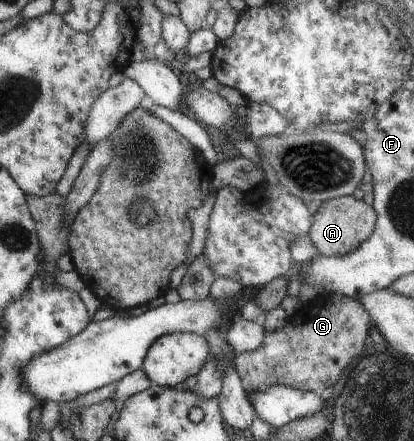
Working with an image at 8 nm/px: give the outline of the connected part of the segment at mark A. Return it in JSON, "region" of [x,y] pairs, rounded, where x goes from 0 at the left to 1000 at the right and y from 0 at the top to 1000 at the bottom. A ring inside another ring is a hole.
{"region":[[[829,444],[773,460],[773,469],[754,490],[754,510],[742,549],[761,560],[768,580],[826,583],[850,574],[899,531],[911,497],[906,476],[874,454],[850,444]]]}

